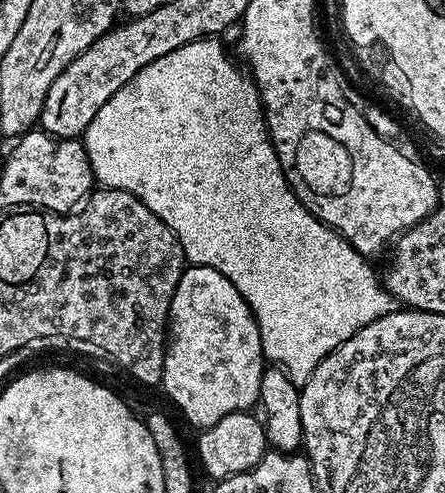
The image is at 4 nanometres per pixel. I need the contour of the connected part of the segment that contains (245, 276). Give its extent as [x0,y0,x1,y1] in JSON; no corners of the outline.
[83,39,395,387]

